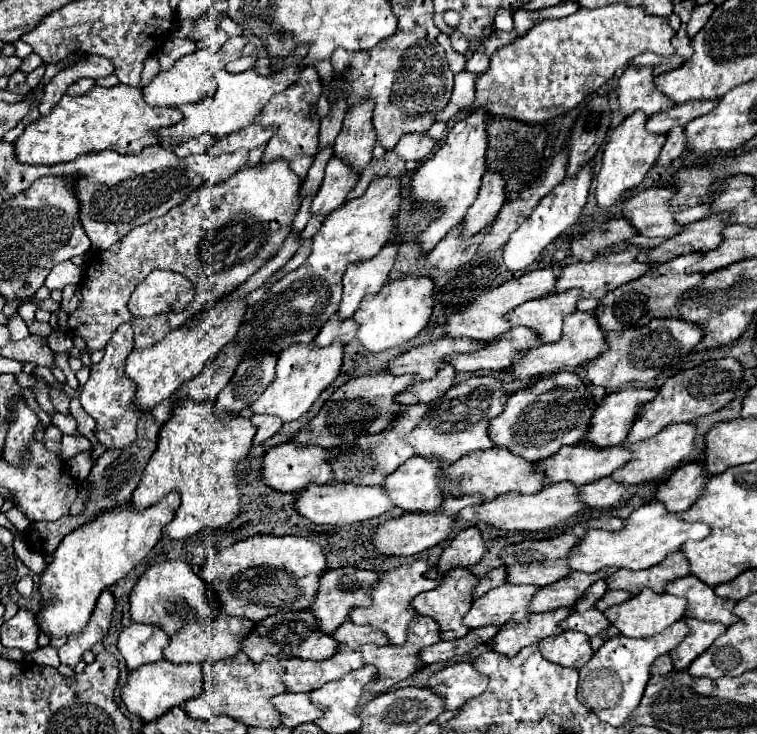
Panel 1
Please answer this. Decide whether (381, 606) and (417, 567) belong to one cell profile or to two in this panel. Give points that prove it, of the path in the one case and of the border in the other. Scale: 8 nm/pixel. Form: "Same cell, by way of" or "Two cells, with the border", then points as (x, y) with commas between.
Same cell, by way of (398, 590)

